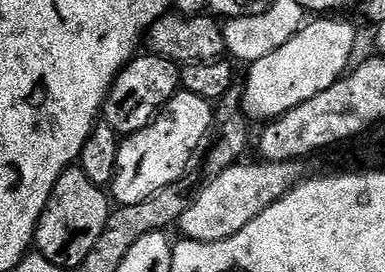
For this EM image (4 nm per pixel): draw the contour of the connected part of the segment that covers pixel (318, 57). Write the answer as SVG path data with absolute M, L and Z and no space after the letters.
M340 16L317 18L320 18L317 22L309 21L304 29L282 44L278 52L270 52L270 56L262 56L262 60L247 67L248 79L243 79L242 85L244 113L249 119L280 118L290 112L290 108L298 108L298 104L310 100L310 96L326 92L330 84L344 77L353 61L352 53L356 50L356 30L350 23L343 22Z

